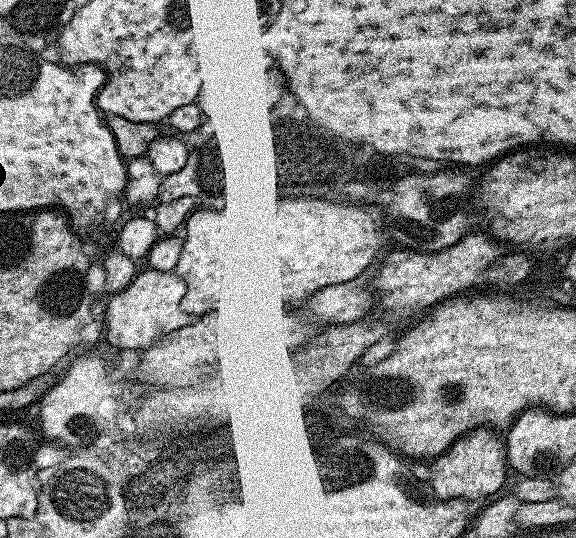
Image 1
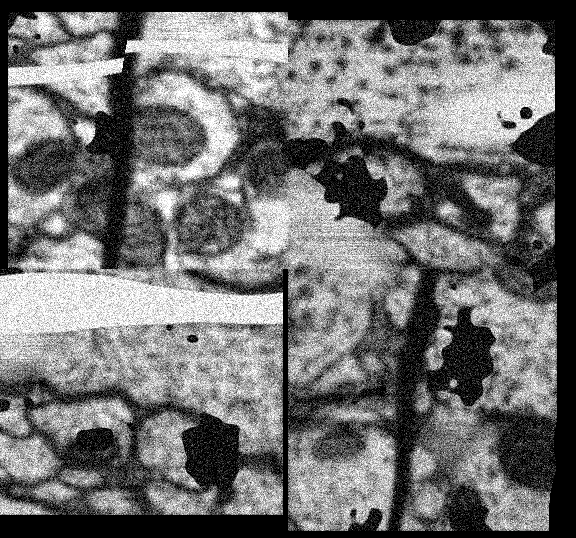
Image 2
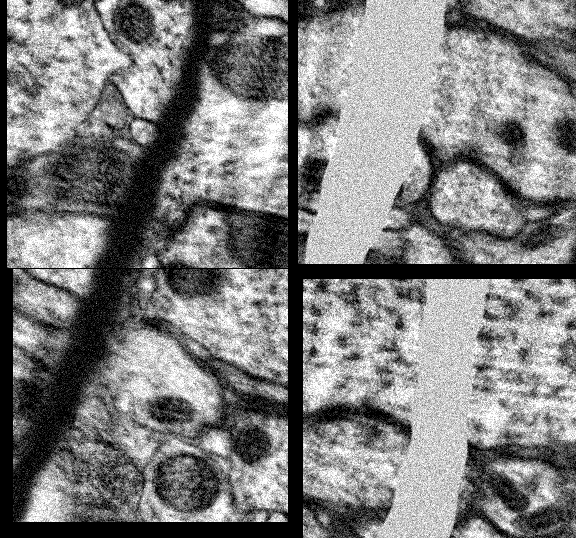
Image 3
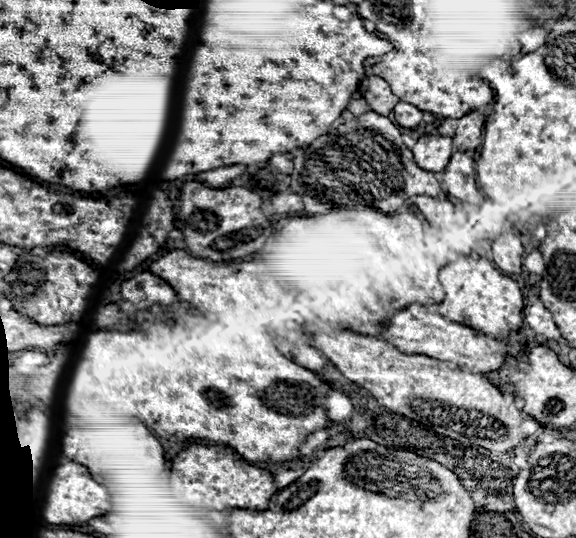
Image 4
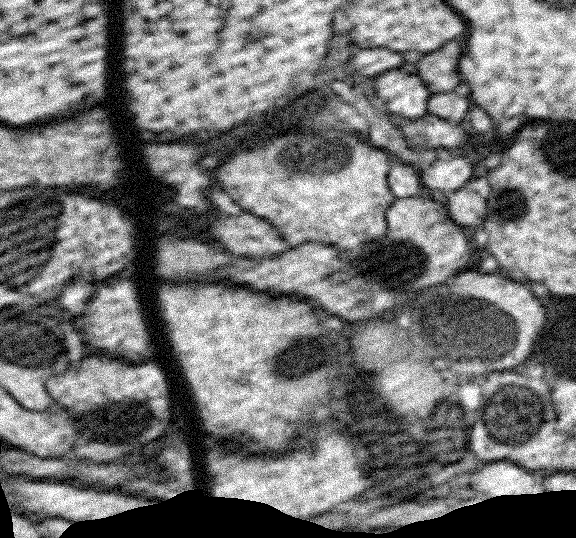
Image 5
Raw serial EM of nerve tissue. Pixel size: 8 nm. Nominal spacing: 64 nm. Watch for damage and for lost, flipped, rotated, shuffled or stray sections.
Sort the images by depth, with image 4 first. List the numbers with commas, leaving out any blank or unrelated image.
4, 1, 3, 2, 5

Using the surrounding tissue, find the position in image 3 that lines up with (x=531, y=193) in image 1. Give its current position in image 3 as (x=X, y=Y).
(x=369, y=461)

